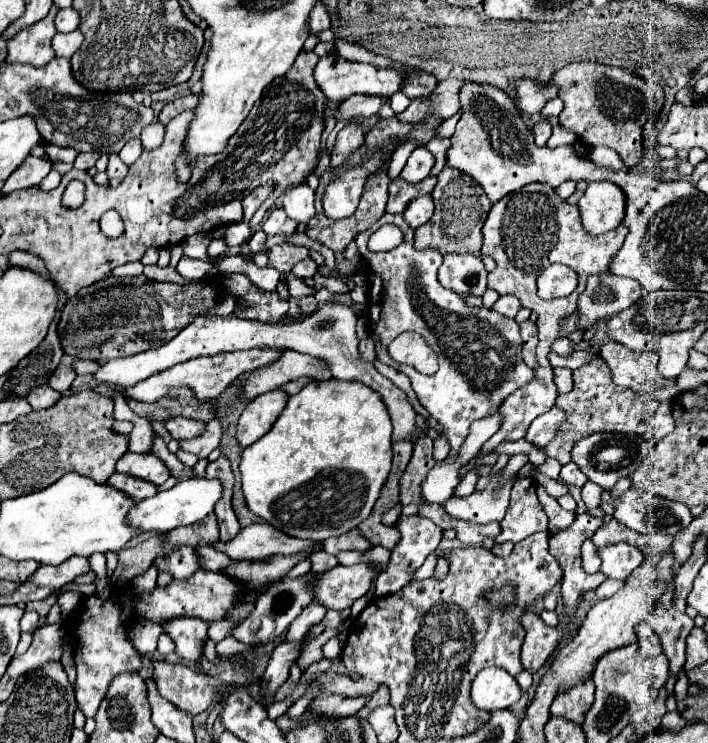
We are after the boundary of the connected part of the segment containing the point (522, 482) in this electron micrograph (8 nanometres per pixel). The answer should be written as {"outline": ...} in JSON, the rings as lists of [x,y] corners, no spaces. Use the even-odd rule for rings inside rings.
{"outline":[[[522,477],[514,481],[510,505],[506,509],[506,517],[500,521],[500,527],[502,533],[496,537],[496,543],[520,543],[528,535],[548,529],[548,515],[538,503],[534,479]]]}

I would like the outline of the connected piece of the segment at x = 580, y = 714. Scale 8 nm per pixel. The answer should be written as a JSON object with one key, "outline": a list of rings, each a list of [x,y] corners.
{"outline":[[[582,679],[582,683],[576,683],[574,687],[570,687],[570,691],[558,691],[550,707],[550,713],[566,717],[580,725],[592,701],[594,701],[594,683],[592,679]]]}

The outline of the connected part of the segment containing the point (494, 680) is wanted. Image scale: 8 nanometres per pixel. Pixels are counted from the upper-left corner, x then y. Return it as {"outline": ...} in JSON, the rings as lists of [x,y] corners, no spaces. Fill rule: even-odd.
{"outline":[[[500,667],[482,669],[472,681],[472,703],[478,709],[510,709],[520,699],[520,693],[522,689],[516,679]]]}

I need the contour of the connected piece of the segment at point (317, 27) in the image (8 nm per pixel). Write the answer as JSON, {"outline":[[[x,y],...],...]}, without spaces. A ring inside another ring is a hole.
{"outline":[[[318,1],[316,7],[314,7],[312,13],[310,13],[310,33],[312,33],[312,35],[320,35],[322,31],[328,31],[328,29],[330,29],[328,11],[326,11],[324,3]]]}

